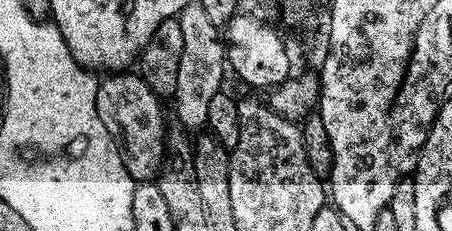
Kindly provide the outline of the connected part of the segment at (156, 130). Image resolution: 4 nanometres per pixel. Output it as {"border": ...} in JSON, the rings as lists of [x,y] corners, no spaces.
{"border":[[[113,71],[100,78],[97,86],[97,110],[103,127],[111,134],[121,150],[123,167],[134,182],[153,181],[160,174],[167,152],[165,133],[165,109],[162,98],[147,87],[147,83],[136,72]]]}

